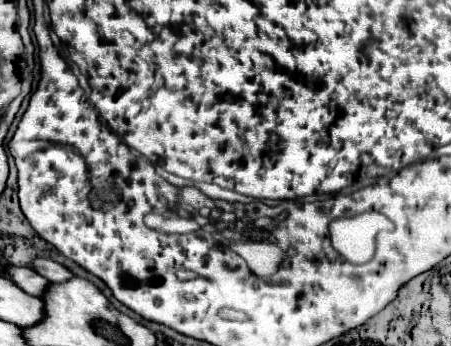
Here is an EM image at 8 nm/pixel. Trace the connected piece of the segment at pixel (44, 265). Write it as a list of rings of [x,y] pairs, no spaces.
[[[45,258],[35,260],[35,262],[33,262],[33,270],[39,272],[41,276],[45,276],[45,278],[47,278],[49,282],[53,282],[53,284],[63,284],[65,280],[71,280],[71,278],[73,278],[73,274],[71,274],[65,266],[57,264],[57,262],[53,262],[53,260],[45,260]]]

